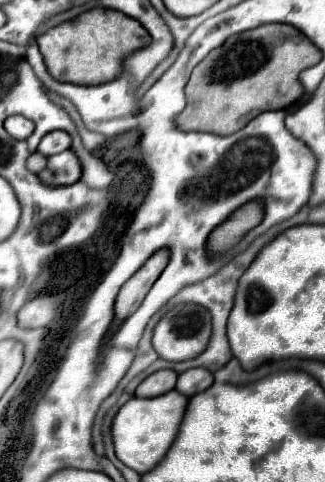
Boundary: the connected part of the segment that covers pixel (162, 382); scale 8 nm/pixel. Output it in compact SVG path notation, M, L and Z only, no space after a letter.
M173 370L153 372L151 376L147 376L137 386L135 396L139 396L139 398L153 398L153 396L165 394L165 392L169 392L169 390L175 388L175 382L177 382L177 372L173 372Z

